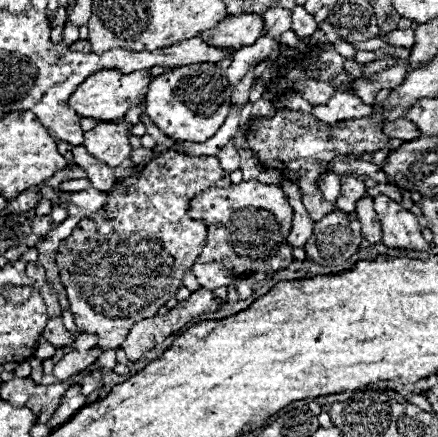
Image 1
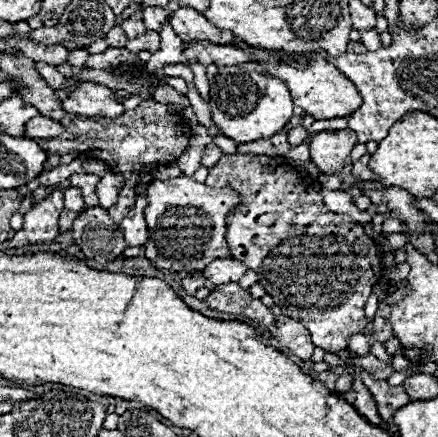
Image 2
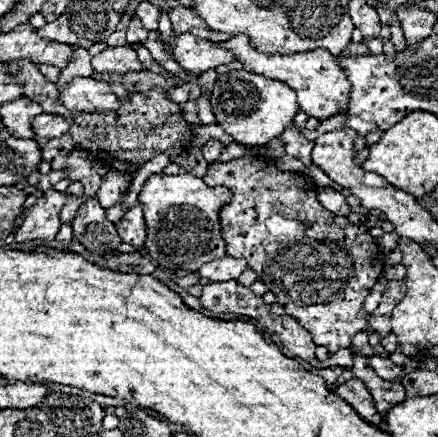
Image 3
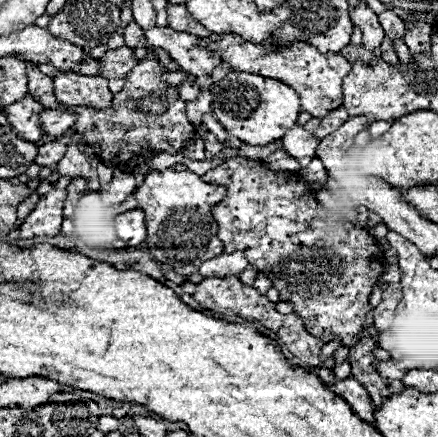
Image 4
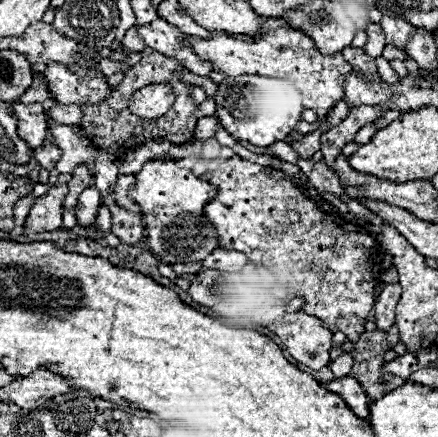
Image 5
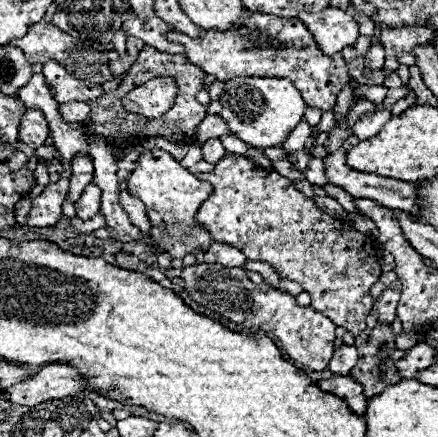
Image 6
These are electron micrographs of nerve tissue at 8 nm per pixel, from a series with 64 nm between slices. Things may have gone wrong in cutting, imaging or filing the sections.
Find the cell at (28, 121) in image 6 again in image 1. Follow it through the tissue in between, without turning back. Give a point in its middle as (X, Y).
(432, 117)

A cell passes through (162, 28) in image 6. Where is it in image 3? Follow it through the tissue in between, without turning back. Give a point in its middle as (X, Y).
(197, 55)

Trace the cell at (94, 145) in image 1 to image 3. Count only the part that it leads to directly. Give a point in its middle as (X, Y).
(334, 154)

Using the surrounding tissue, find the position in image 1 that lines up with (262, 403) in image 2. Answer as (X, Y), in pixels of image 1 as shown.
(175, 403)

